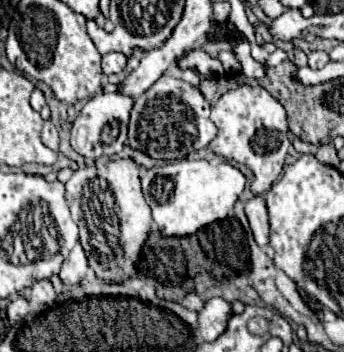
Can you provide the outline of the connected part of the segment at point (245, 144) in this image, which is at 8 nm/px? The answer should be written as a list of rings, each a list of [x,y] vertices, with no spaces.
[[[240,85],[238,89],[224,93],[218,103],[212,105],[210,119],[218,127],[218,135],[212,139],[208,149],[228,161],[234,159],[236,163],[244,163],[254,173],[254,195],[264,195],[280,177],[284,159],[290,149],[284,107],[264,87]]]

